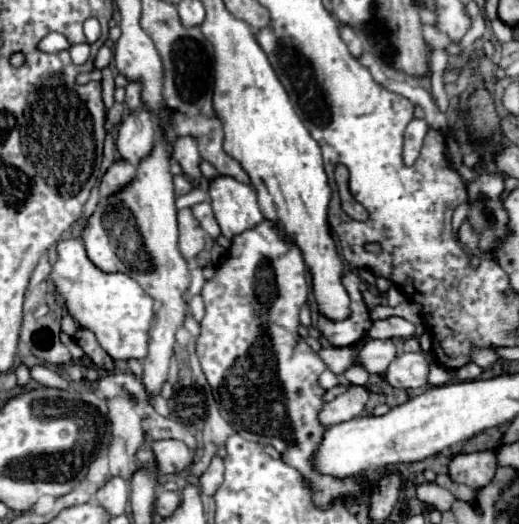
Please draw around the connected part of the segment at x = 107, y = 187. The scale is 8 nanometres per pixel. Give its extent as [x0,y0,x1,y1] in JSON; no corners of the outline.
[99,159,135,197]

